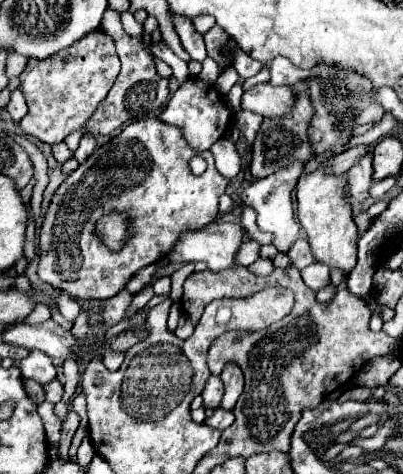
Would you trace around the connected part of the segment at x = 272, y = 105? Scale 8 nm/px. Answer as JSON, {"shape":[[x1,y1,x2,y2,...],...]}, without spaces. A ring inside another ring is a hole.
{"shape":[[269,83,255,85,243,93,241,107,263,117,285,117,293,111,297,101,293,87,273,87]]}

